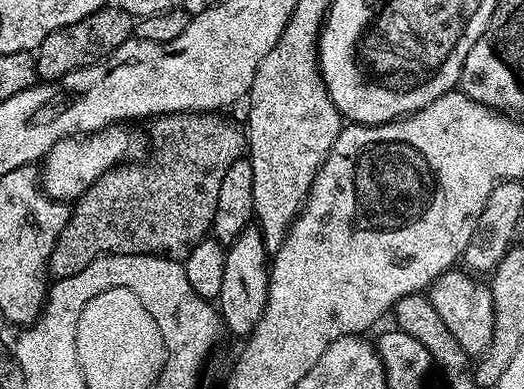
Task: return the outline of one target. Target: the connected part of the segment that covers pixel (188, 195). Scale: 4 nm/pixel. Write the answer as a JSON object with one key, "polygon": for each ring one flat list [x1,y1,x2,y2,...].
{"polygon":[[166,113,156,118,152,122,153,145,157,148,153,153,153,158,150,161,143,162,142,165,122,163,113,169,109,169,103,175,99,175,99,179,95,179,95,183,82,197,72,202,71,212,67,219,67,227,63,227,55,247,51,251,48,272,57,279,70,277,79,271,83,271,83,267,91,264,96,257,116,255,118,253,148,253,150,257,166,257,169,261,184,262,185,257,191,255,194,247,201,241,204,241,207,234,212,230,213,220,215,219,215,207,219,207,219,183,223,183,223,175,226,173,227,167,231,167,231,163,242,160,243,154,247,149,247,137,243,132,242,126,240,129,239,126,232,125,231,122,224,121,221,117,224,116,214,115,213,113]]}

